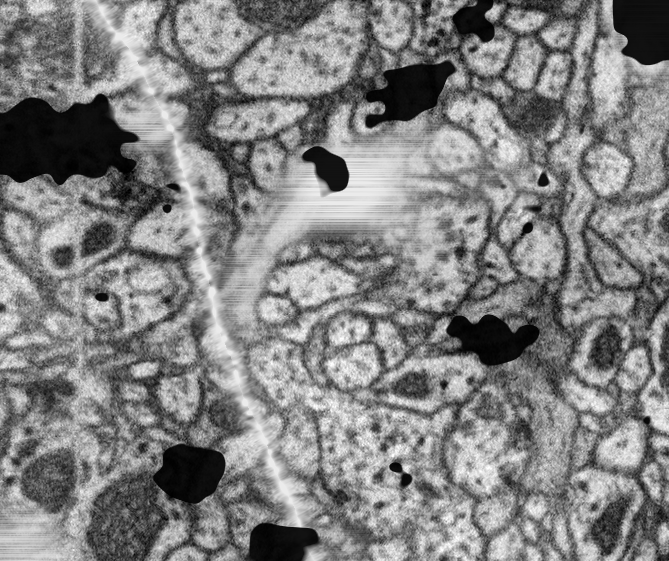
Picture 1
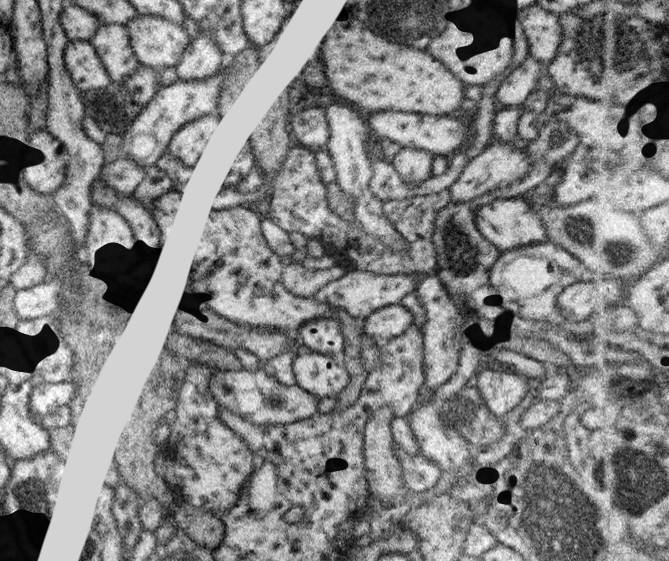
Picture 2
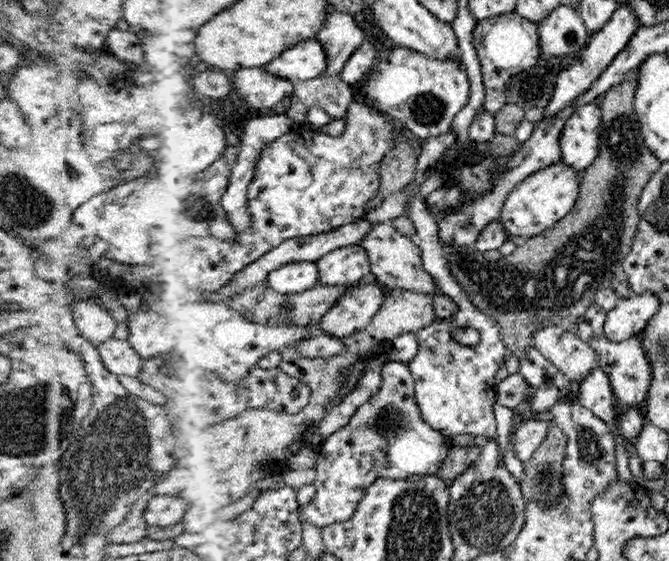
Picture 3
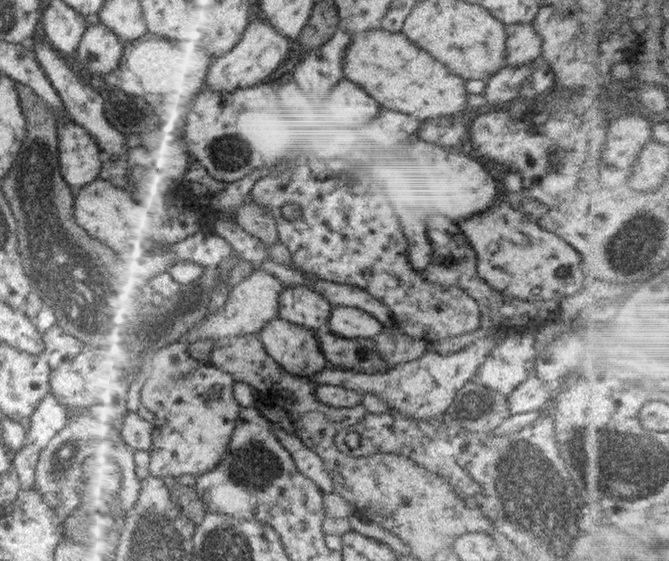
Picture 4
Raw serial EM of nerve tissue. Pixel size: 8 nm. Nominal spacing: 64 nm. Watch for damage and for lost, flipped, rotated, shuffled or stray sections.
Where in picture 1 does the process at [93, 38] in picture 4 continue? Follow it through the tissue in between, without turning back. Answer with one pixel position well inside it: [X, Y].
[553, 80]

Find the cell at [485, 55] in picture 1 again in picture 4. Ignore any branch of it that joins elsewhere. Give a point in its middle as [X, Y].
[166, 14]

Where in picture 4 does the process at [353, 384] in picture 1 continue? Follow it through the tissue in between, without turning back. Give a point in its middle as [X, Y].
[295, 349]

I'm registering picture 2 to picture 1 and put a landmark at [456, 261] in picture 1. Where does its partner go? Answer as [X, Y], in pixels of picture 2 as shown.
[223, 274]

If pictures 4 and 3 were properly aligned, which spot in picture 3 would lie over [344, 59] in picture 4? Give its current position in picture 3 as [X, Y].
[315, 11]

